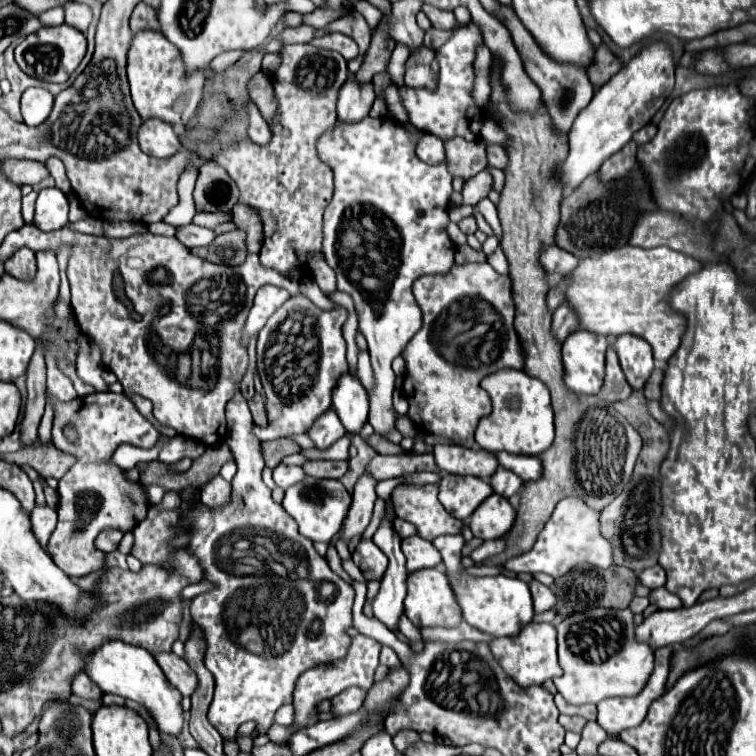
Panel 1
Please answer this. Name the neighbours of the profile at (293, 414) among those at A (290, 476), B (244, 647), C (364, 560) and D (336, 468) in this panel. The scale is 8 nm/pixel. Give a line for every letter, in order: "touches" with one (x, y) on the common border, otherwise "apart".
A: apart
B: touches (255, 435)
C: apart
D: apart

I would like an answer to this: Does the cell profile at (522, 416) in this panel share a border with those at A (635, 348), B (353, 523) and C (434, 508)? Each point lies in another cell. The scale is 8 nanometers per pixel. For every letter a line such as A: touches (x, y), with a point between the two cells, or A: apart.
A: apart
B: apart
C: apart

